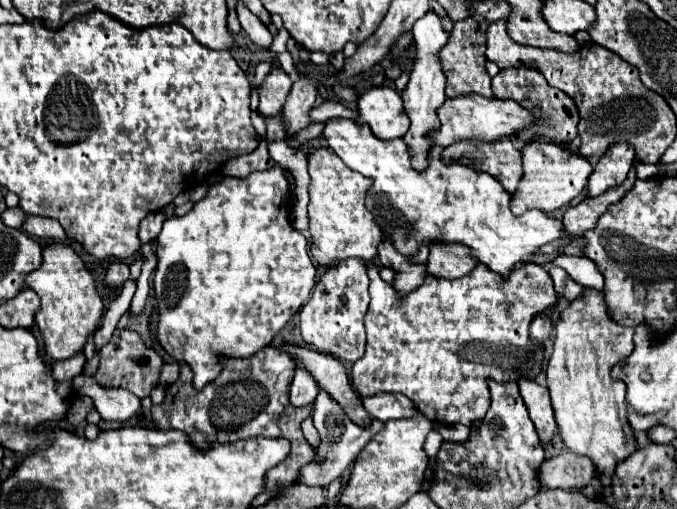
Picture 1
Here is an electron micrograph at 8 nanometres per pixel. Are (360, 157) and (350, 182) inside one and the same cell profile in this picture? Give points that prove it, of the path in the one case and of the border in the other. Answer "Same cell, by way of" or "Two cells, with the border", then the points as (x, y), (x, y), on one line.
Two cells, with the border (333, 152), (336, 156), (340, 157), (340, 160), (349, 169), (359, 172), (365, 177), (372, 178), (372, 185), (366, 198), (366, 205)

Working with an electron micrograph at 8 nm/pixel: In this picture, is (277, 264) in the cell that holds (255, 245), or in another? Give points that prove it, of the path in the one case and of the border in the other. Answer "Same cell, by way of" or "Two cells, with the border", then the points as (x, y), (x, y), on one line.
Same cell, by way of (257, 257), (272, 263)

